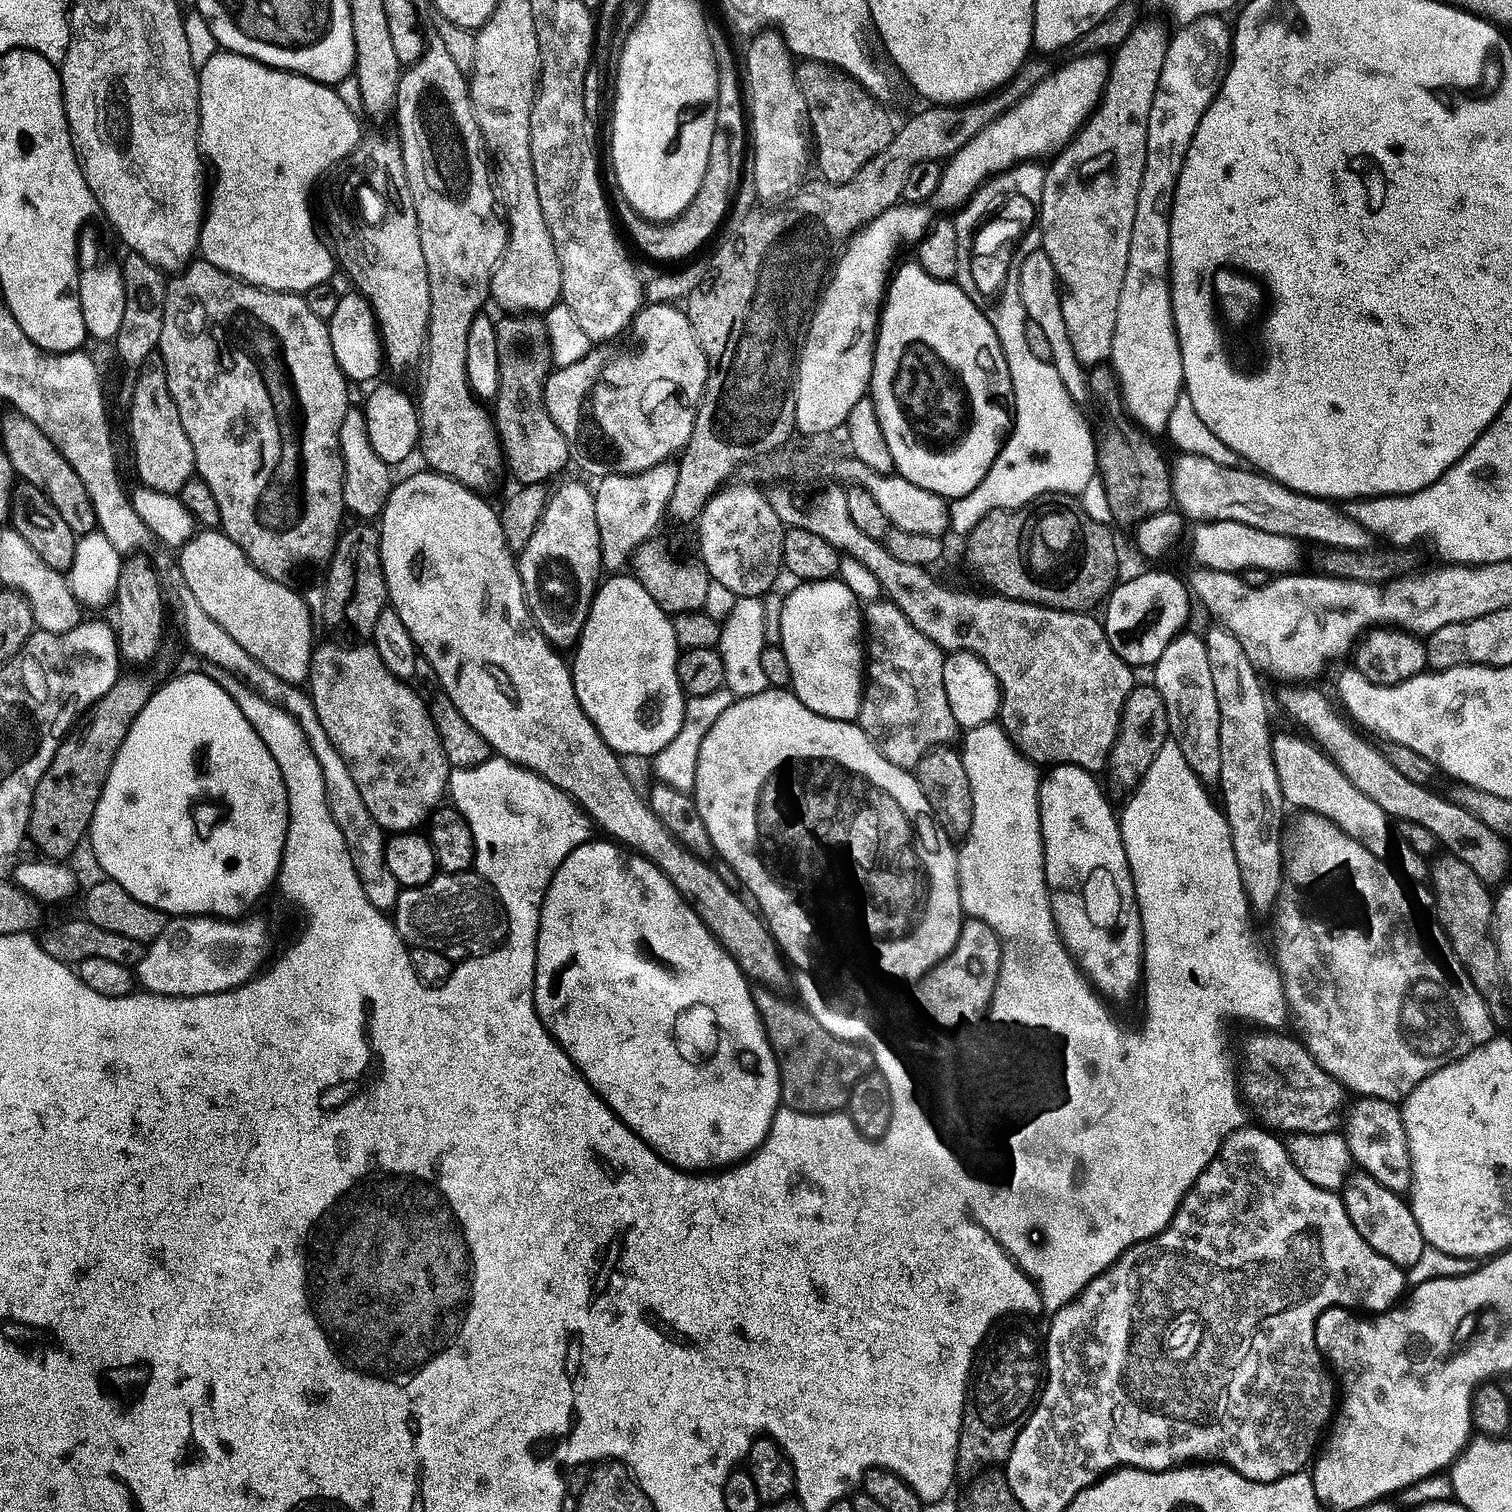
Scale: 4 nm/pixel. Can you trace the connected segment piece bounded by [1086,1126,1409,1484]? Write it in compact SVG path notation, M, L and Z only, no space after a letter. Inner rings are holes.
M1245 1126L1240 1128L1220 1147L1220 1155L1217 1156L1214 1162L1210 1162L1207 1170L1197 1178L1196 1185L1190 1189L1188 1196L1181 1201L1180 1208L1177 1209L1176 1216L1172 1219L1172 1224L1162 1234L1158 1234L1152 1240L1143 1240L1141 1244L1134 1244L1131 1248L1126 1249L1120 1255L1120 1261L1096 1280L1096 1288L1090 1289L1090 1292L1096 1292L1096 1296L1100 1296L1100 1304L1104 1304L1104 1308L1100 1308L1100 1312L1086 1312L1086 1327L1092 1332L1164 1332L1164 1336L1168 1336L1168 1348L1164 1348L1164 1352L1160 1352L1160 1348L1152 1348L1152 1340L1148 1340L1148 1352L1144 1352L1144 1340L1124 1340L1124 1348L1140 1348L1140 1364L1152 1364L1152 1360L1156 1360L1156 1364L1168 1364L1168 1376L1172 1376L1172 1380L1168 1380L1168 1392L1172 1392L1172 1396L1168 1396L1168 1400L1172 1400L1172 1420L1168 1420L1168 1408L1164 1408L1164 1384L1160 1384L1160 1388L1152 1388L1152 1408L1156 1408L1156 1416L1152 1416L1152 1412L1144 1412L1144 1396L1140 1396L1140 1468L1144 1468L1148 1472L1163 1472L1166 1466L1179 1465L1181 1463L1180 1443L1183 1442L1184 1436L1188 1435L1196 1436L1195 1459L1197 1461L1223 1462L1227 1467L1233 1468L1238 1474L1242 1474L1248 1480L1253 1480L1259 1484L1272 1484L1276 1480L1292 1476L1296 1472L1305 1471L1313 1463L1314 1457L1322 1444L1322 1433L1333 1423L1334 1413L1338 1408L1337 1381L1330 1375L1329 1369L1326 1367L1326 1361L1321 1356L1316 1345L1316 1323L1318 1318L1323 1312L1331 1308L1347 1308L1349 1310L1365 1308L1368 1311L1365 1313L1368 1314L1386 1312L1389 1308L1395 1308L1397 1304L1401 1303L1402 1297L1409 1287L1408 1280L1404 1277L1407 1276L1405 1269L1398 1267L1397 1264L1390 1262L1386 1258L1382 1258L1382 1254L1375 1252L1364 1241L1362 1234L1358 1234L1358 1230L1354 1230L1354 1222L1350 1222L1350 1214L1346 1210L1343 1199L1337 1193L1322 1190L1318 1186L1314 1186L1314 1182L1309 1182L1308 1179L1302 1178L1302 1170L1298 1170L1298 1166L1294 1166L1294 1162L1288 1153L1287 1143L1279 1135L1273 1134L1263 1127L1255 1127Z

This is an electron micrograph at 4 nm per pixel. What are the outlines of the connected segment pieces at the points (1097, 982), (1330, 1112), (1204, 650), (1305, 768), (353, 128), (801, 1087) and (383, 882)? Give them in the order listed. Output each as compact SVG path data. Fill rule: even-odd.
M1061 764L1053 767L1049 772L1052 773L1049 776L1047 773L1040 785L1040 833L1044 839L1044 873L1046 874L1046 882L1052 901L1052 913L1056 919L1056 928L1060 931L1060 936L1072 957L1080 965L1081 972L1091 980L1092 987L1109 1001L1128 1000L1135 992L1137 995L1142 984L1144 974L1144 923L1140 917L1140 907L1136 897L1136 883L1132 877L1130 862L1126 858L1126 846L1120 833L1117 809L1115 812L1112 809L1111 802L1104 797L1104 792L1100 789L1099 782L1096 781L1099 779L1093 773L1087 772L1085 768L1079 768L1073 764Z
M1264 1030L1256 1035L1260 1036L1250 1037L1249 1040L1246 1041L1244 1044L1244 1053L1242 1053L1241 1056L1239 1053L1238 1083L1243 1099L1246 1101L1247 1107L1251 1109L1251 1111L1253 1108L1253 1110L1256 1111L1257 1118L1261 1120L1257 1121L1259 1121L1259 1123L1263 1125L1265 1129L1273 1130L1275 1133L1278 1134L1295 1134L1297 1132L1301 1132L1302 1134L1330 1134L1331 1132L1339 1133L1342 1128L1342 1121L1345 1119L1346 1116L1346 1103L1344 1104L1344 1096L1346 1097L1346 1090L1341 1086L1341 1084L1338 1083L1333 1076L1331 1076L1330 1074L1326 1074L1326 1070L1322 1070L1322 1066L1318 1066L1318 1062L1314 1062L1311 1058L1303 1058L1304 1060L1298 1061L1297 1064L1293 1066L1293 1068L1288 1068L1285 1070L1285 1072L1279 1072L1279 1070L1276 1069L1270 1061L1268 1061L1268 1052L1296 1052L1298 1050L1301 1051L1301 1041L1296 1038L1293 1038L1293 1040L1291 1040L1290 1037L1284 1036L1288 1034L1281 1034L1279 1031L1276 1030Z
M1185 630L1176 637L1170 646L1166 646L1166 654L1154 665L1156 680L1154 686L1158 694L1166 702L1166 714L1170 718L1170 736L1186 754L1186 762L1198 774L1206 786L1219 785L1222 774L1222 714L1218 708L1218 690L1214 690L1214 674L1210 674L1210 654L1203 635L1195 636L1192 630Z
M1277 731L1272 737L1274 770L1278 770L1278 782L1282 782L1285 801L1291 807L1293 804L1294 807L1300 808L1296 810L1301 813L1312 812L1316 816L1326 818L1334 826L1338 826L1338 830L1354 838L1354 842L1366 846L1366 850L1370 850L1370 854L1374 854L1378 859L1387 861L1388 856L1393 856L1397 864L1395 867L1409 881L1427 881L1430 876L1429 861L1427 859L1424 861L1424 856L1418 849L1392 841L1393 825L1390 823L1390 817L1382 810L1382 806L1366 798L1366 794L1362 794L1358 786L1354 786L1354 782L1350 782L1350 778L1342 774L1338 765L1324 753L1323 748L1317 746L1311 739L1300 736Z
M218 51L216 56L208 65L199 69L200 74L200 150L212 168L216 171L216 185L211 185L210 199L206 204L206 215L204 217L204 228L200 231L200 252L203 259L209 264L218 267L224 273L238 277L245 284L254 285L256 288L266 289L269 292L288 293L290 295L305 295L311 293L312 289L326 283L336 272L338 272L338 262L334 260L330 252L331 247L318 240L308 240L308 236L300 236L300 240L284 240L284 236L264 236L264 232L292 232L292 224L272 224L272 212L280 212L284 204L292 204L296 200L296 192L288 188L288 180L292 180L292 172L300 168L300 164L312 164L316 160L316 172L320 168L331 173L335 169L335 164L342 160L347 161L352 152L362 139L360 124L356 121L354 113L348 109L348 104L339 96L339 91L333 90L329 85L320 84L317 80L308 80L305 76L298 76L294 72L282 72L278 68L270 68L266 64L258 64L255 60L249 60L247 56L238 56L235 52Z
M752 988L754 1006L768 1035L770 1046L780 1067L780 1099L783 1107L793 1108L811 1116L830 1116L847 1109L848 1099L861 1078L874 1068L871 1047L844 1042L826 1034L814 1018L791 999L779 1000L771 988ZM792 1003L792 1004L791 1004Z
M315 730L309 733L312 744L312 752L323 771L324 785L327 788L328 805L331 806L331 814L335 824L339 826L343 834L344 842L351 854L351 860L355 864L356 873L362 888L366 892L367 900L382 913L389 913L395 909L397 899L401 894L400 884L386 866L385 846L387 837L384 830L374 821L373 815L366 809L362 800L362 794L358 791L349 766L344 758L337 752L337 748L327 738L323 730Z

